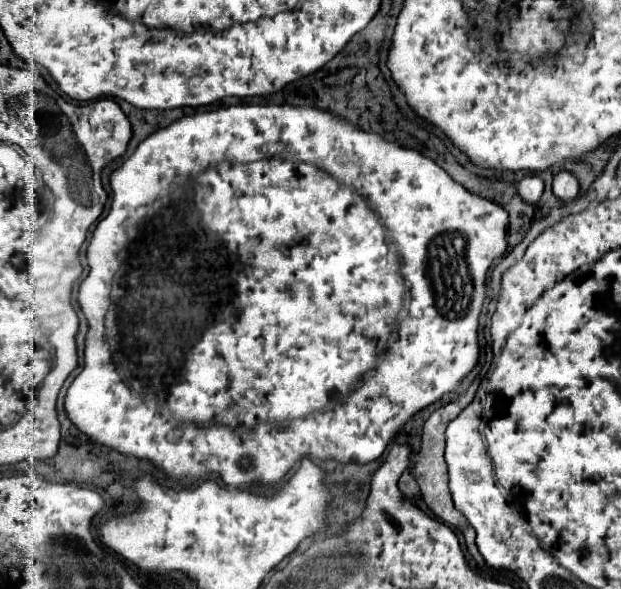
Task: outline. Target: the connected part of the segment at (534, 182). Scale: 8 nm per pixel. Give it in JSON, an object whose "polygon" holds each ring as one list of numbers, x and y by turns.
{"polygon":[[527,175,527,177,523,177,523,179,519,181,517,193,519,193,519,197,521,197,525,203,535,205,535,203,541,199,541,195,543,195,543,181,541,181,537,175]]}

